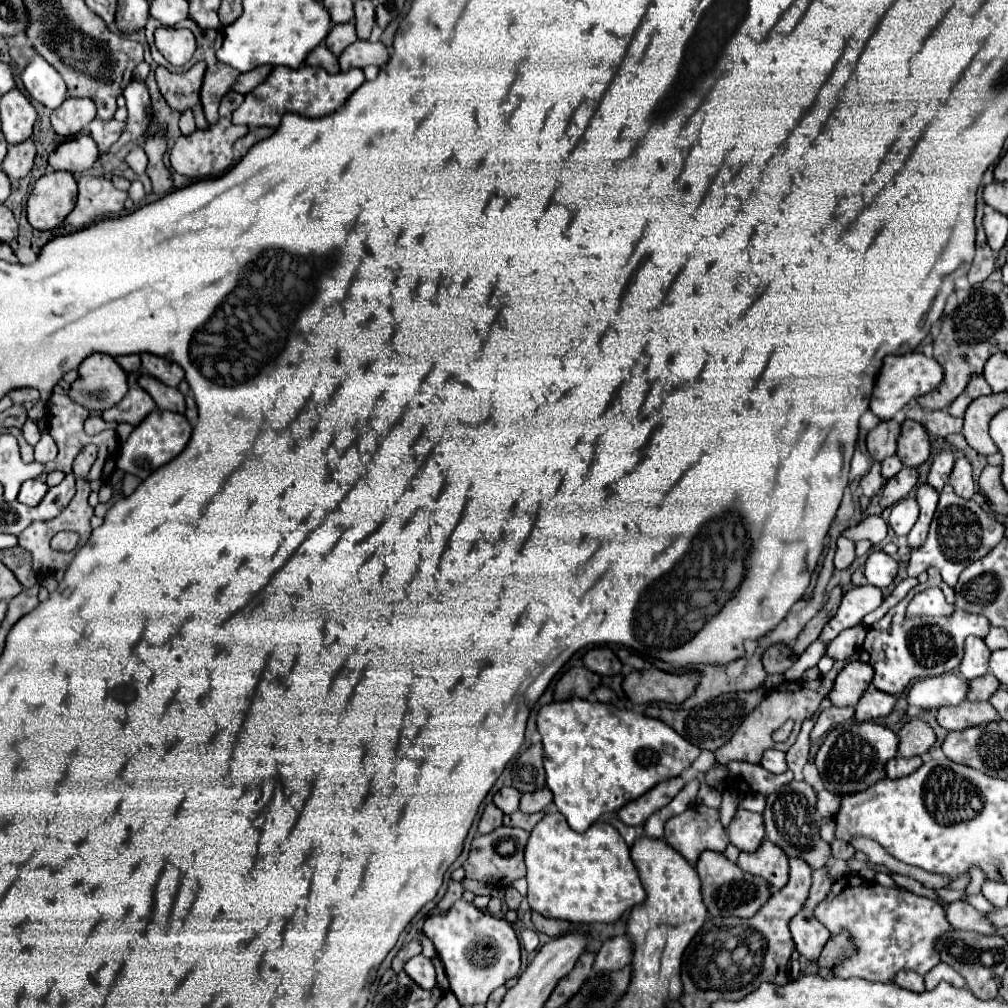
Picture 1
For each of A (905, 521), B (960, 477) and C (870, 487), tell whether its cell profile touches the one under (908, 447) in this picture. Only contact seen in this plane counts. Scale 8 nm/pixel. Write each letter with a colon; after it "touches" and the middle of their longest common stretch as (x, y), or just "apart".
A: apart
B: apart
C: apart

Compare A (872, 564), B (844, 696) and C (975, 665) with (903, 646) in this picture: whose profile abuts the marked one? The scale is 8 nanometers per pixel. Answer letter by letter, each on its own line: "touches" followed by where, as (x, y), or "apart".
A: apart
B: touches (871, 666)
C: touches (964, 647)

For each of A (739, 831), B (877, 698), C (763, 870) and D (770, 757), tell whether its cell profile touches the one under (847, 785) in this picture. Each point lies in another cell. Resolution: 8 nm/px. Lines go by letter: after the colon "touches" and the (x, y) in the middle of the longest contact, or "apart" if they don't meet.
A: apart
B: touches (863, 721)
C: apart
D: apart

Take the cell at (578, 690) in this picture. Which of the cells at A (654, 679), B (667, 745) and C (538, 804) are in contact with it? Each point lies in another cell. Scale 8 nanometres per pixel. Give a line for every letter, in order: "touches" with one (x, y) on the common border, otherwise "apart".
A: apart
B: touches (571, 697)
C: apart

